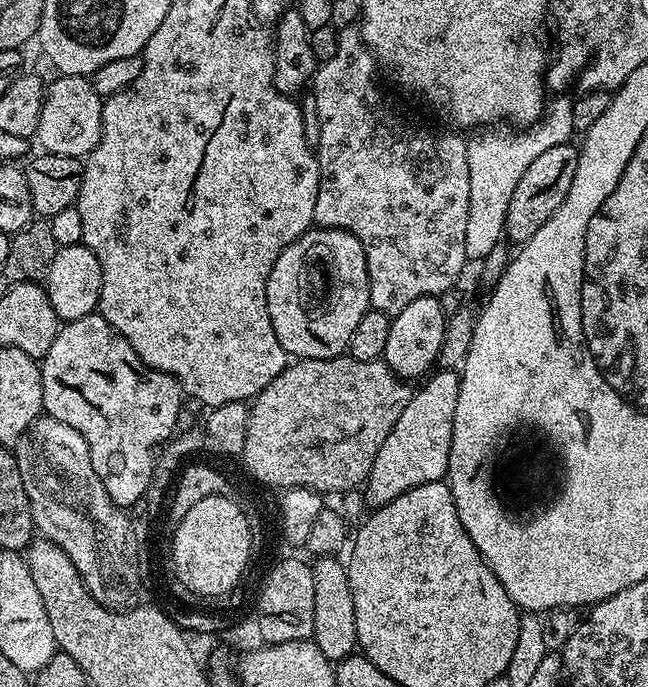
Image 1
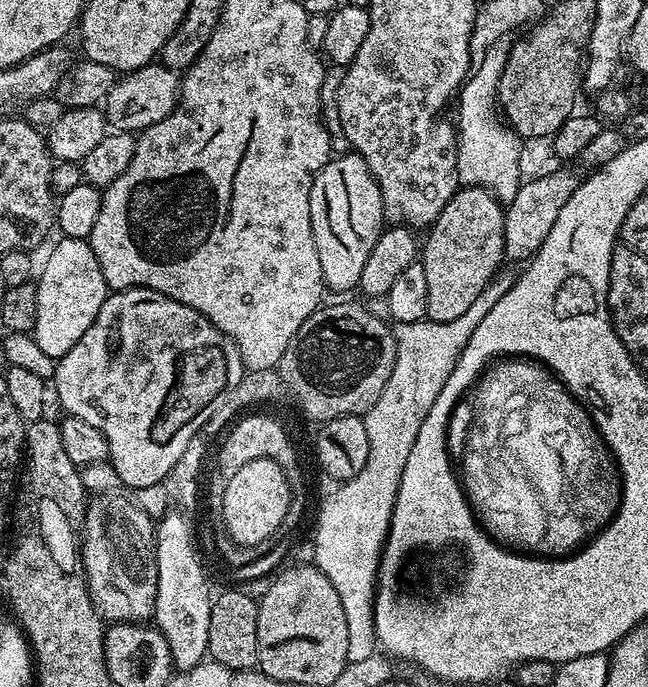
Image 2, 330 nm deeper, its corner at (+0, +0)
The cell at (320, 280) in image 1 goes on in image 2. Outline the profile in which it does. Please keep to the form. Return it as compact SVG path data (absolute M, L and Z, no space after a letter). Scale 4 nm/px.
M345 151L345 156L339 154L333 155L328 161L328 165L314 178L314 182L310 186L310 226L314 230L314 246L318 246L318 262L322 262L322 278L324 279L325 289L336 292L348 292L351 288L355 289L359 285L362 278L362 266L366 266L366 258L370 258L370 250L374 250L374 242L378 242L380 233L386 227L384 218L384 203L382 202L382 194L378 190L378 182L370 174L370 170L366 166L366 162L362 157L357 156L355 152Z

